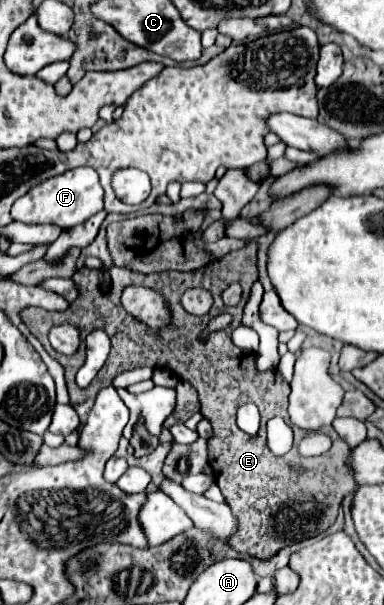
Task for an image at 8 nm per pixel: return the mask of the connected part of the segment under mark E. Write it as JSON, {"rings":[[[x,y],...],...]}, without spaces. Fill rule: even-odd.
{"rings":[[[248,242],[248,246],[222,256],[220,262],[216,262],[208,268],[202,268],[198,272],[136,274],[126,268],[112,266],[110,268],[112,284],[106,292],[102,292],[98,286],[98,274],[100,274],[98,270],[80,268],[72,276],[76,290],[78,290],[78,300],[72,302],[68,306],[68,310],[44,312],[40,308],[24,308],[24,314],[20,314],[20,316],[22,316],[22,322],[28,326],[28,330],[40,340],[44,350],[64,366],[72,406],[82,404],[88,398],[94,398],[100,388],[112,384],[112,378],[116,374],[120,374],[124,370],[132,370],[136,366],[138,368],[140,366],[166,368],[166,370],[172,370],[180,380],[190,382],[198,390],[198,398],[202,404],[200,412],[212,422],[212,436],[208,438],[210,466],[212,466],[216,482],[226,498],[226,504],[230,506],[232,514],[236,514],[236,520],[240,522],[240,526],[236,528],[236,534],[232,534],[232,538],[228,542],[238,552],[246,552],[254,558],[266,560],[266,558],[274,556],[286,544],[300,542],[310,536],[318,536],[324,530],[328,530],[330,524],[334,524],[344,496],[348,496],[356,484],[352,478],[352,470],[348,470],[348,454],[350,454],[350,448],[354,450],[360,442],[366,440],[366,426],[364,426],[364,422],[354,420],[354,418],[336,418],[332,424],[334,428],[328,426],[328,428],[320,430],[332,438],[332,448],[330,448],[330,452],[316,456],[316,458],[304,458],[298,454],[298,442],[308,434],[306,430],[300,430],[300,428],[294,428],[294,434],[296,434],[294,446],[288,454],[274,456],[268,450],[266,422],[270,420],[270,416],[282,416],[288,420],[290,384],[282,378],[282,374],[278,370],[260,372],[256,368],[256,354],[250,350],[236,348],[230,340],[234,328],[238,328],[242,322],[242,310],[244,310],[244,304],[250,296],[250,288],[258,280],[256,252],[258,252],[258,244]],[[232,282],[238,282],[242,286],[244,300],[238,306],[228,308],[222,304],[220,294]],[[128,284],[146,286],[146,288],[152,288],[152,290],[158,290],[160,294],[164,294],[164,298],[170,300],[172,322],[166,328],[154,330],[154,328],[146,326],[144,322],[136,320],[134,316],[130,316],[120,304],[120,294]],[[188,288],[210,290],[214,304],[206,316],[192,316],[178,302],[178,298]],[[218,310],[230,312],[234,316],[234,322],[226,330],[212,332],[208,336],[208,340],[202,342],[200,332],[208,326],[210,318],[218,316]],[[68,322],[76,324],[82,330],[82,346],[74,356],[56,354],[48,342],[48,330],[54,324],[58,326],[58,324],[68,324]],[[92,330],[104,330],[112,342],[112,348],[110,348],[106,364],[102,366],[98,376],[92,380],[92,384],[88,388],[78,388],[74,382],[74,376],[86,360],[84,340]],[[245,402],[253,402],[258,406],[258,410],[262,410],[262,424],[260,424],[260,432],[256,436],[244,434],[236,425],[237,410]],[[290,504],[292,506],[294,504],[314,504],[312,516],[300,518],[298,514],[294,514],[296,518],[292,518],[292,514],[288,514]]]}

